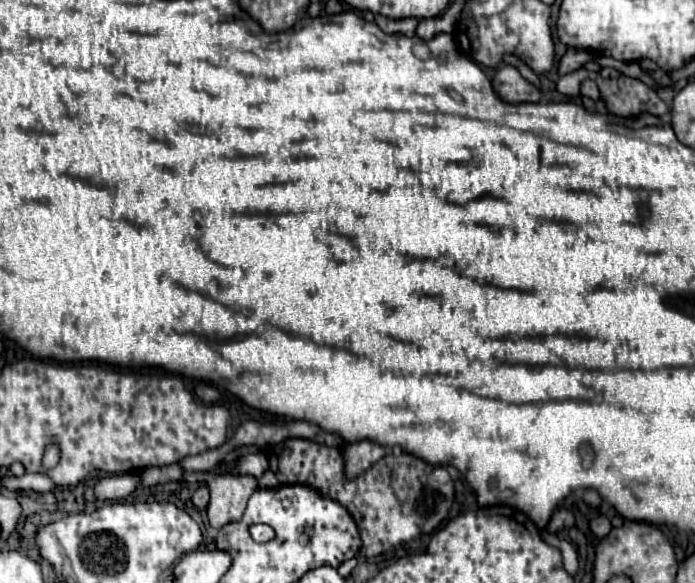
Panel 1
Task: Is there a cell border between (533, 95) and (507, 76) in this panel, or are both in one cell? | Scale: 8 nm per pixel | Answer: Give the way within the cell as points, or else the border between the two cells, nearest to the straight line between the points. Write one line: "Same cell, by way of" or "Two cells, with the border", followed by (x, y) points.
Same cell, by way of (520, 87)

